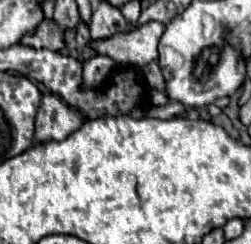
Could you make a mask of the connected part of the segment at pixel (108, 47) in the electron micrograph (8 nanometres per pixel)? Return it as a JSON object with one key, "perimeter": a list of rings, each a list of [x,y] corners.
{"perimeter":[[[148,21],[132,31],[116,33],[106,39],[90,41],[88,47],[94,49],[98,55],[108,55],[120,65],[148,65],[158,59],[158,41],[164,33],[164,25],[158,21]]]}

